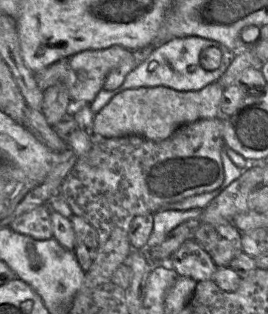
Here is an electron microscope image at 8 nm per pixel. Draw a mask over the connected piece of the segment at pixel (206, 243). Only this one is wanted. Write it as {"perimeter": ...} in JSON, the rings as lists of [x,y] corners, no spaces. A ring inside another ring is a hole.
{"perimeter":[[[199,223],[193,239],[206,251],[217,268],[228,267],[230,262],[243,253],[241,233],[230,223]]]}

